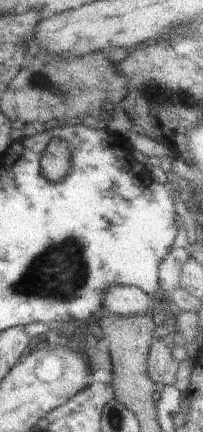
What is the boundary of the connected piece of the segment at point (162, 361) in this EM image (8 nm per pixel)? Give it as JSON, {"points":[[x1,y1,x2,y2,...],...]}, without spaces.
{"points":[[162,338,154,339,149,350,148,374,155,382,164,385,173,385,176,382,179,362,172,356,171,350]]}

